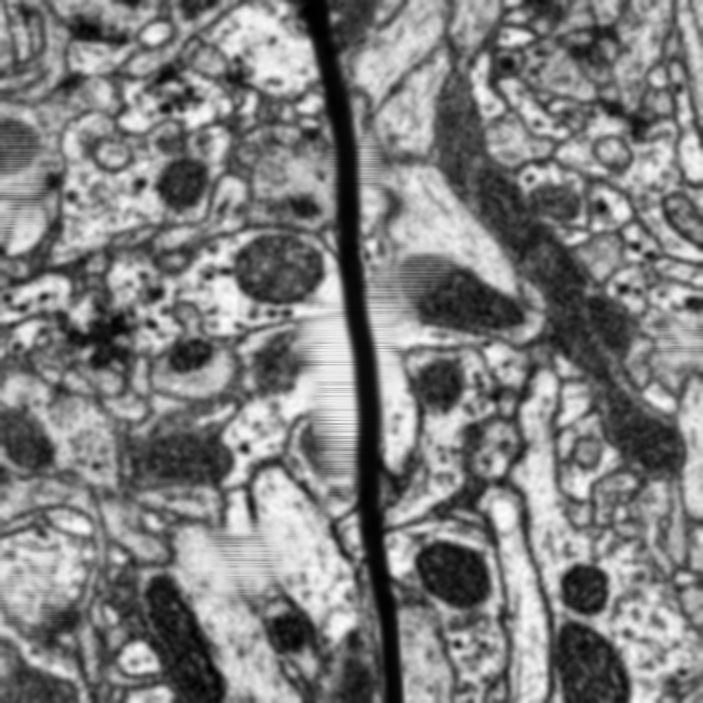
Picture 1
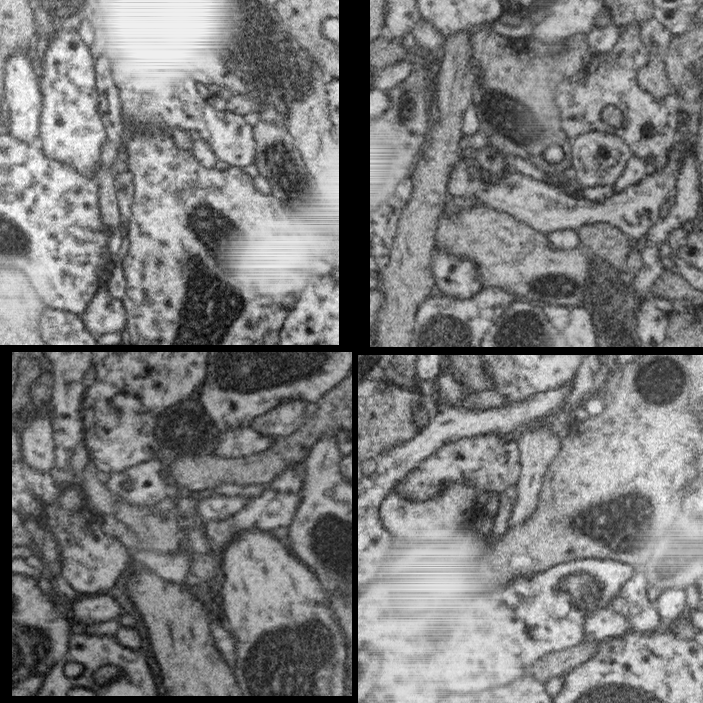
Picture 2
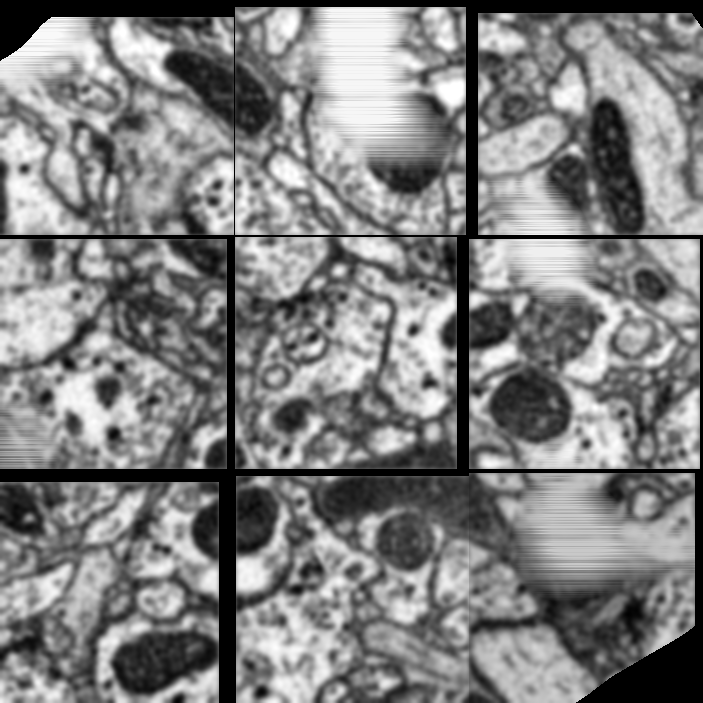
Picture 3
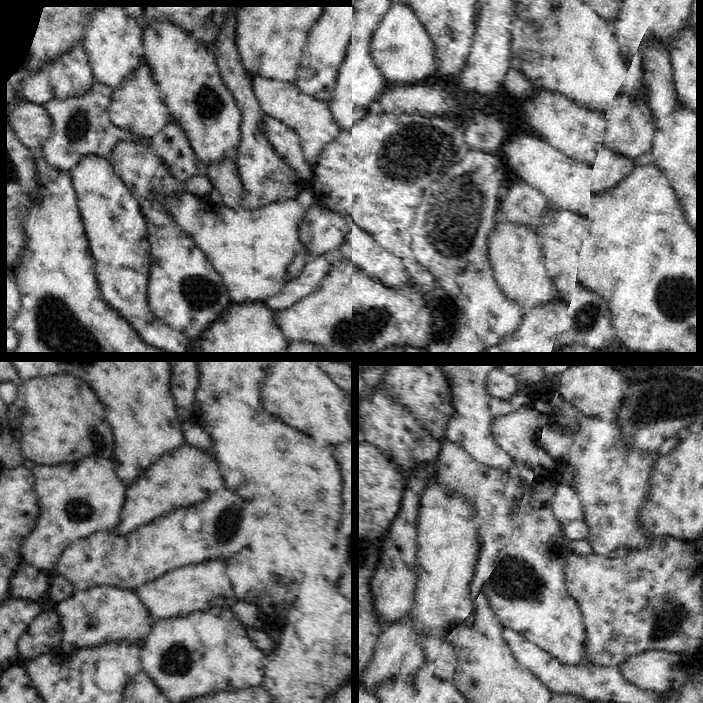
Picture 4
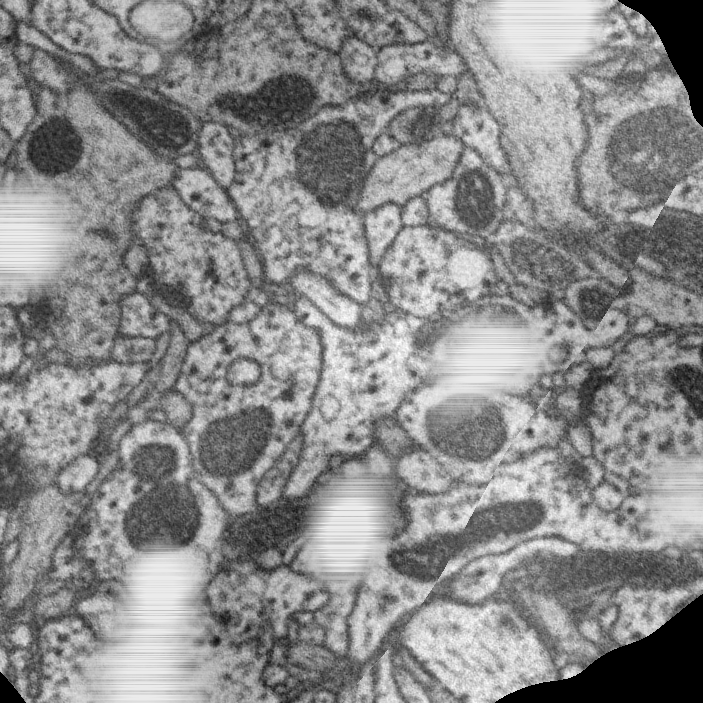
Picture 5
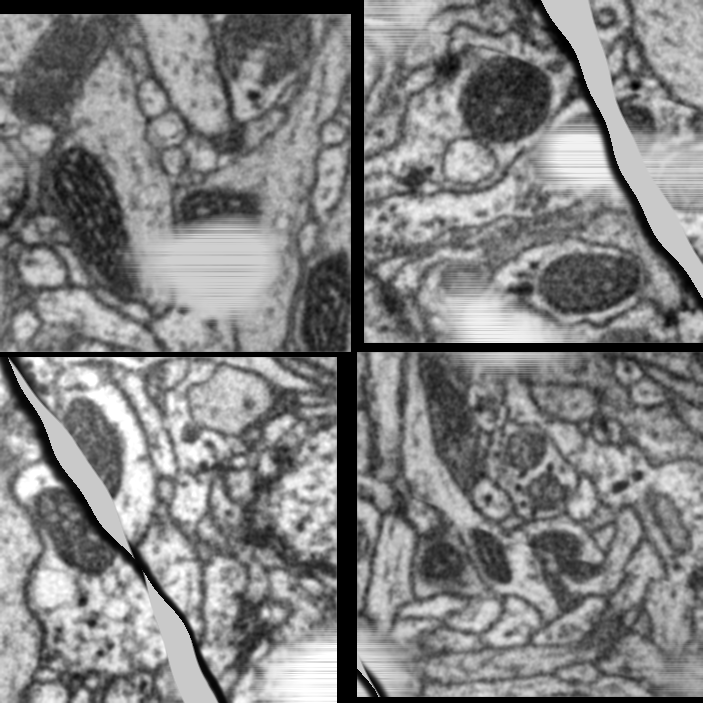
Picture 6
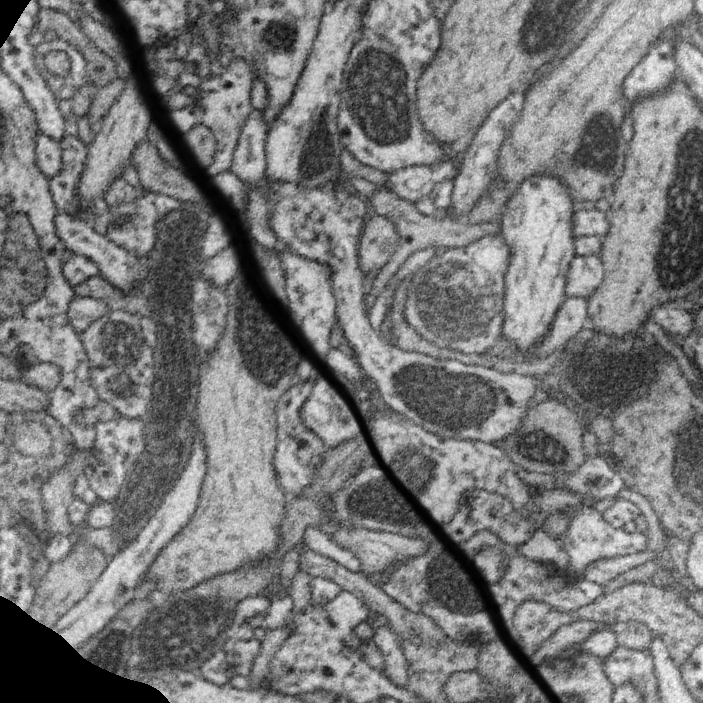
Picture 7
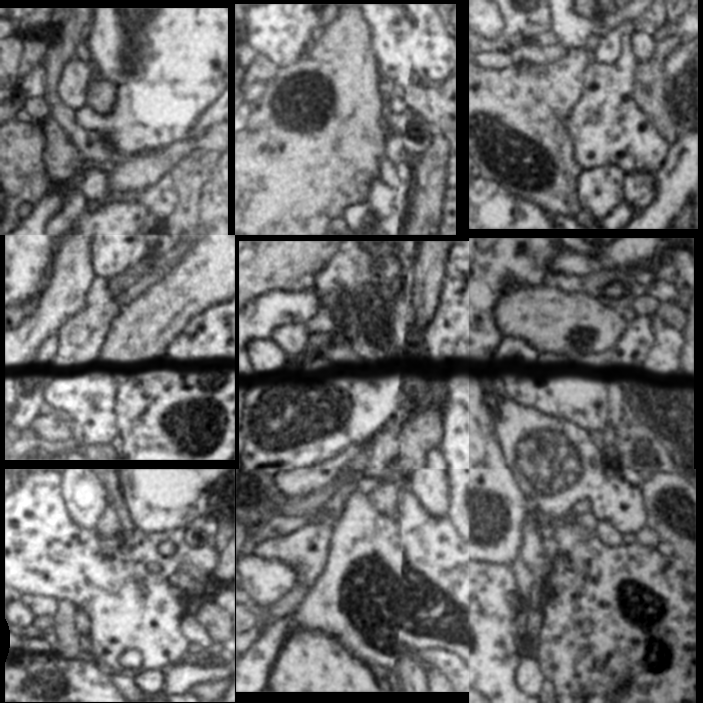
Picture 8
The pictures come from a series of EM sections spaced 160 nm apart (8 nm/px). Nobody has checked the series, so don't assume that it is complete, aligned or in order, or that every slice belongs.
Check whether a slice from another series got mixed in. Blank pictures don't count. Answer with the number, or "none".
4

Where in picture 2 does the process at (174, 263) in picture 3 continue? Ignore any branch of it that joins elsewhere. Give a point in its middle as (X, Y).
(489, 640)

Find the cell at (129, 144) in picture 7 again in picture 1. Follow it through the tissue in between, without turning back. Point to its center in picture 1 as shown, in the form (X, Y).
(699, 422)

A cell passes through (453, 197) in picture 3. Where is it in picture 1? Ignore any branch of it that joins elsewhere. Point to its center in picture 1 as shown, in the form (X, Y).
(458, 394)

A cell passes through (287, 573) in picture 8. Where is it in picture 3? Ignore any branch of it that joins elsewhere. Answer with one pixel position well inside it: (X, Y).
(265, 663)

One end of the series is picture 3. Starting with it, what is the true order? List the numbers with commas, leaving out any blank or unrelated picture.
3, 5, 8, 2, 1, 7, 6

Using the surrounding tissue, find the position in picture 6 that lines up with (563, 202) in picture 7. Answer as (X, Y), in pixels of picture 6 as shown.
(217, 175)

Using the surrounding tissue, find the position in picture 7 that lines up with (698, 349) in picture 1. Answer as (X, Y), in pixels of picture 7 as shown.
(96, 153)

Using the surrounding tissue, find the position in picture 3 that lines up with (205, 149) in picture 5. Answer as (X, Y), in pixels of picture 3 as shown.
(286, 122)

